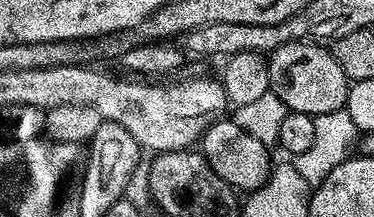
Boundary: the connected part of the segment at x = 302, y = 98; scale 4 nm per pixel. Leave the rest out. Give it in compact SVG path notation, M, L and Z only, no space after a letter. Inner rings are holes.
M291 42L267 55L271 93L282 100L291 112L302 112L313 116L338 112L348 104L350 80L338 64L331 49L315 42Z

